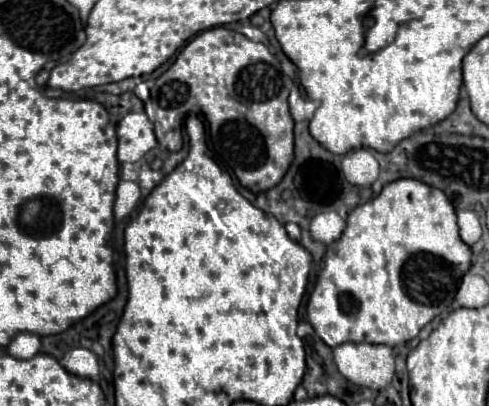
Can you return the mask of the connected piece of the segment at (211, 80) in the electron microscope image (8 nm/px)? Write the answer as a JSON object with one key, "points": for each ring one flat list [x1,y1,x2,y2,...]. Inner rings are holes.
{"points":[[228,28,204,30,184,46,176,62,156,80,152,88,150,104,154,106,152,122,156,126,158,144,164,150,178,152,184,113,186,119,188,112,204,112,208,125,210,124,206,141,216,152,214,160,228,172,232,171,231,177,235,183,240,182,252,192,268,190,282,180,294,156,294,120,288,110,288,94,292,90,292,84,294,82,280,70,280,62,270,54,264,44,252,42,244,34]]}

